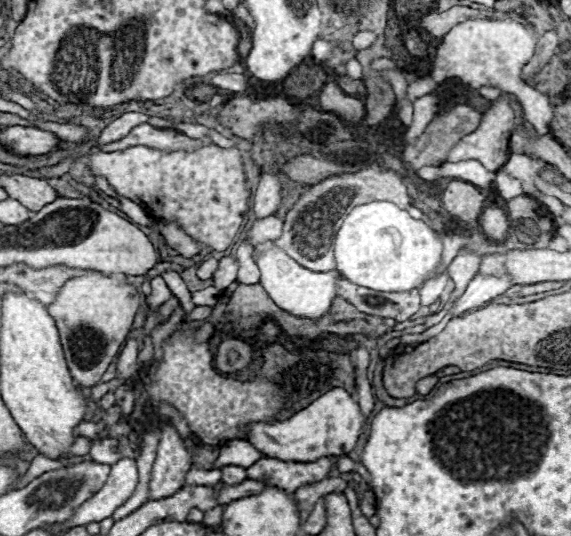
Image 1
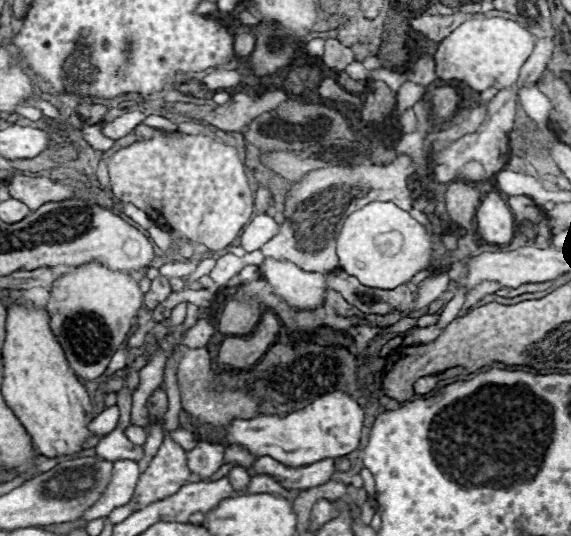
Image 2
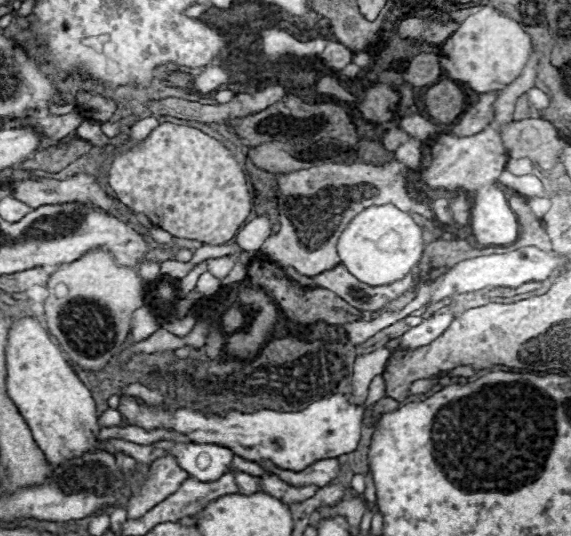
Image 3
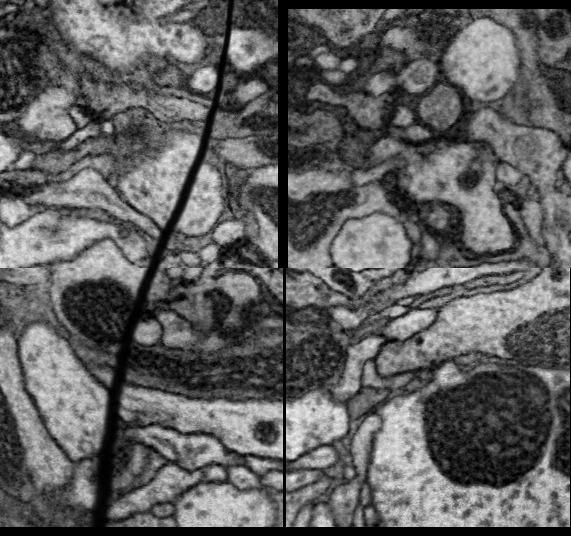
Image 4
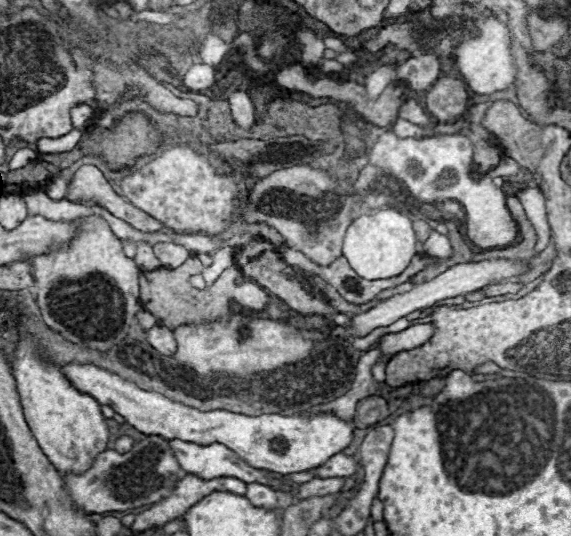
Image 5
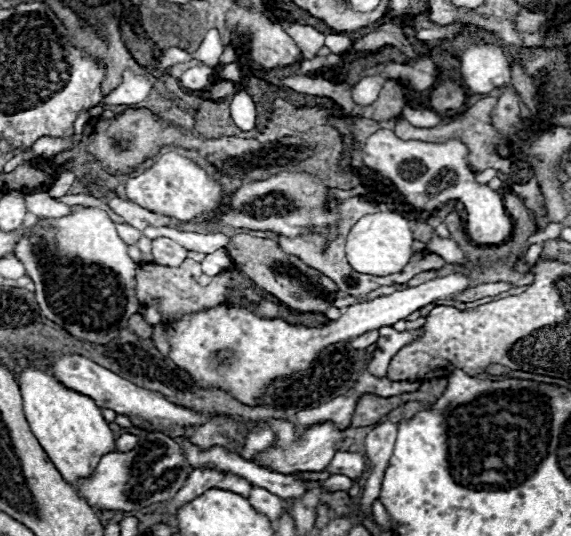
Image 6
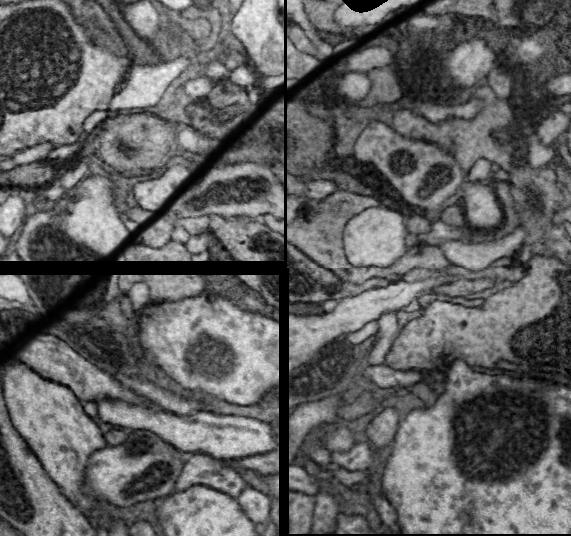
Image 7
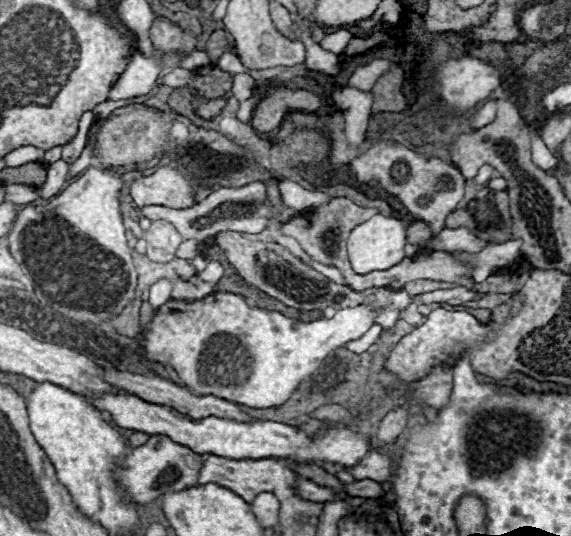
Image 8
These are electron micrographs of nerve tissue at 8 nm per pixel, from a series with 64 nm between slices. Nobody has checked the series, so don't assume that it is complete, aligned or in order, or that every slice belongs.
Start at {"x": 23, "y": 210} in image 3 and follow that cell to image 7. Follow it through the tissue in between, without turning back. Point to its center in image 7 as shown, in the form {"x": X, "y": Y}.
{"x": 12, "y": 214}

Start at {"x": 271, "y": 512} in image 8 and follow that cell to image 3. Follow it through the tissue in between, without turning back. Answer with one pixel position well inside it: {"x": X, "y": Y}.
{"x": 248, "y": 486}

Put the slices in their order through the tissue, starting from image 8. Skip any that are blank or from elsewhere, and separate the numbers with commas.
8, 7, 6, 5, 4, 3, 2, 1

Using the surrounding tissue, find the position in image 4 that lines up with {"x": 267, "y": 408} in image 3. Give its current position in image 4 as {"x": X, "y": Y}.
{"x": 255, "y": 397}

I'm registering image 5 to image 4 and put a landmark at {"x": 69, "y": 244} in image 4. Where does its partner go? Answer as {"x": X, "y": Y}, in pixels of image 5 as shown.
{"x": 66, "y": 242}

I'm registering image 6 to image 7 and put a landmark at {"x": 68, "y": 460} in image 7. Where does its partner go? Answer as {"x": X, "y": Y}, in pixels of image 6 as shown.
{"x": 83, "y": 464}

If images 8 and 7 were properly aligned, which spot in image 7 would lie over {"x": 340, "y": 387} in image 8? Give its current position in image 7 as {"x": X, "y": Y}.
{"x": 338, "y": 379}

